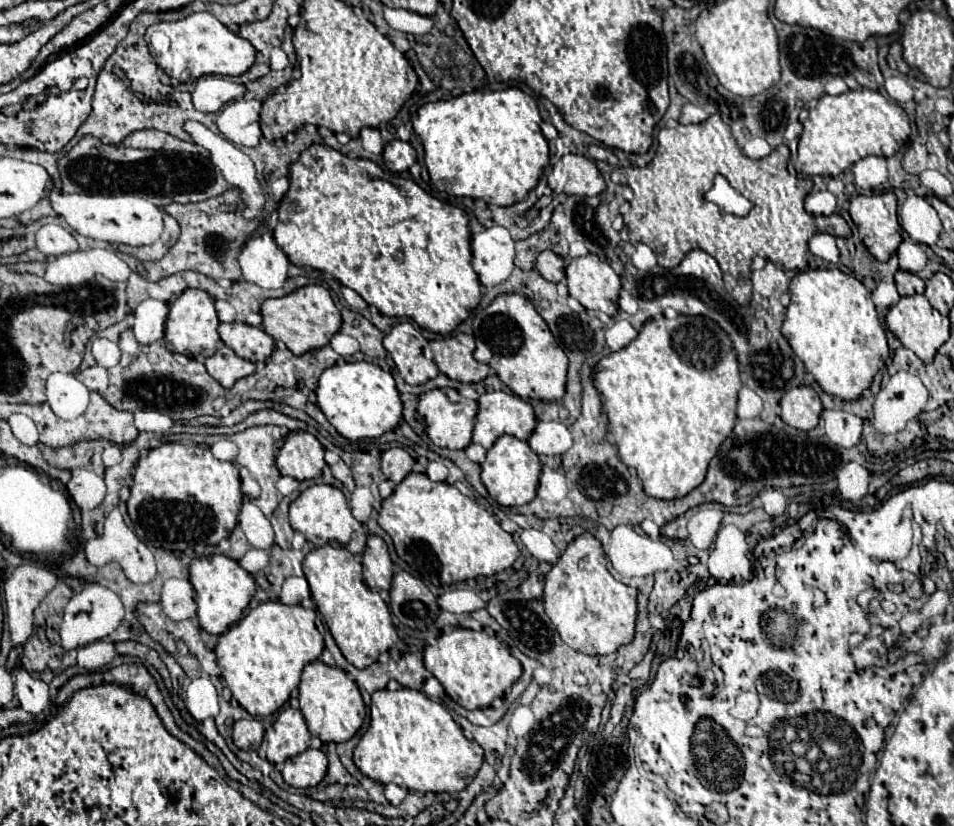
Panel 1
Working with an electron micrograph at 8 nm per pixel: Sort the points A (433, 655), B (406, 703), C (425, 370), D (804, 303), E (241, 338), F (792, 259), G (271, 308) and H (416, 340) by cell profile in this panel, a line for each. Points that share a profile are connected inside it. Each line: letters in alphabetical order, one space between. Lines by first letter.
A
B
C H
D
E
F
G

